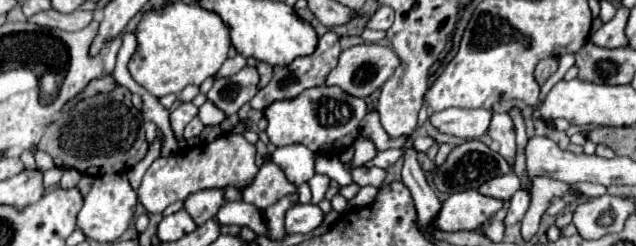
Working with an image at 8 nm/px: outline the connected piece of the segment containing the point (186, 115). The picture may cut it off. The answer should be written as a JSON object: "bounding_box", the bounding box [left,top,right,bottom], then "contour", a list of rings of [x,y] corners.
{"bounding_box":[170,102,198,148],"contour":[[[192,102],[180,104],[180,106],[176,106],[176,108],[170,112],[170,124],[172,124],[172,128],[174,128],[174,132],[176,132],[176,138],[180,140],[180,146],[182,146],[182,148],[186,146],[186,140],[182,138],[184,126],[186,126],[196,114],[198,114],[198,108],[196,108]]]}

